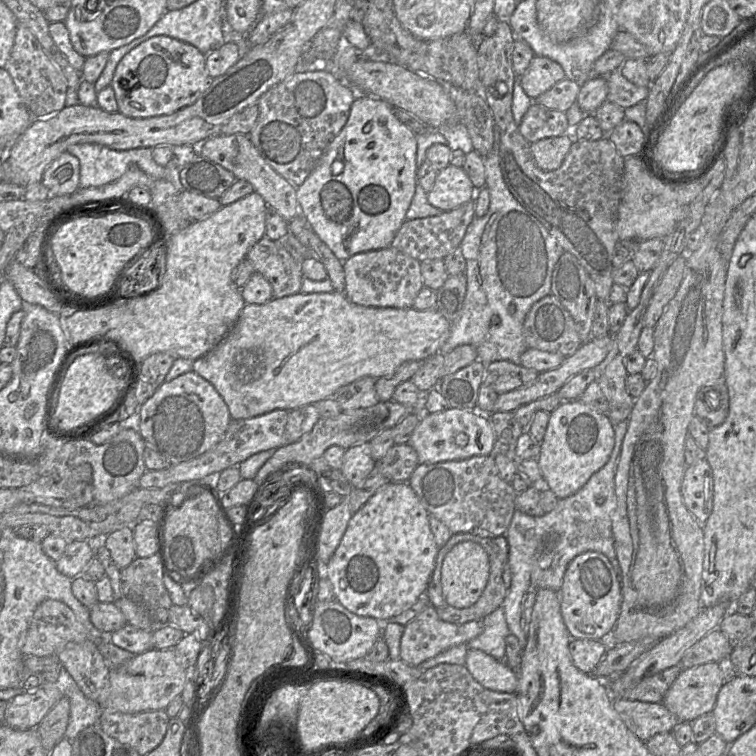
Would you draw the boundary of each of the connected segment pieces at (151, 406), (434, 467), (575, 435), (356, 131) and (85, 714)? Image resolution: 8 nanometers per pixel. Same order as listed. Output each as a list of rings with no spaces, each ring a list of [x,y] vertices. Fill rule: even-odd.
[[[192,370],[170,382],[163,382],[154,394],[139,406],[131,424],[138,430],[146,446],[159,453],[169,464],[176,465],[215,447],[223,439],[231,420],[229,408],[215,387]]]
[[[493,455],[419,464],[408,483],[425,509],[443,522],[452,534],[480,529],[491,535],[505,536],[516,510],[517,493],[500,477]]]
[[[578,399],[563,401],[550,413],[537,458],[543,481],[563,499],[574,495],[608,461],[614,447],[614,424]]]
[[[367,94],[357,97],[354,100],[345,126],[327,146],[307,179],[296,189],[299,213],[308,220],[315,234],[341,262],[348,260],[358,253],[381,250],[390,246],[397,231],[406,220],[405,214],[415,193],[417,172],[416,152],[416,134],[395,117],[392,107],[386,101]]]
[[[61,668],[60,677],[55,684],[59,686],[64,697],[68,698],[70,704],[70,717],[65,732],[67,739],[74,739],[90,725],[100,724],[102,707],[84,695],[66,669]]]

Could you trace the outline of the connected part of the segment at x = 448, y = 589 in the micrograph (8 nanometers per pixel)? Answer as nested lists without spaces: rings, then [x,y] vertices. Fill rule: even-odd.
[[[457,543],[445,556],[441,567],[443,597],[449,606],[472,606],[489,579],[489,557],[478,543]]]

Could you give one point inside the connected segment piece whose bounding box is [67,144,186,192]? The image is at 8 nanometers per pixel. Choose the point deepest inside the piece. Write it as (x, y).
(99, 165)

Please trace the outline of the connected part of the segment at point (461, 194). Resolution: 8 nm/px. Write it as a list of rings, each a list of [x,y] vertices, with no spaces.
[[[450,164],[438,171],[434,185],[427,193],[427,200],[443,212],[451,211],[473,199],[476,191],[463,168]]]

